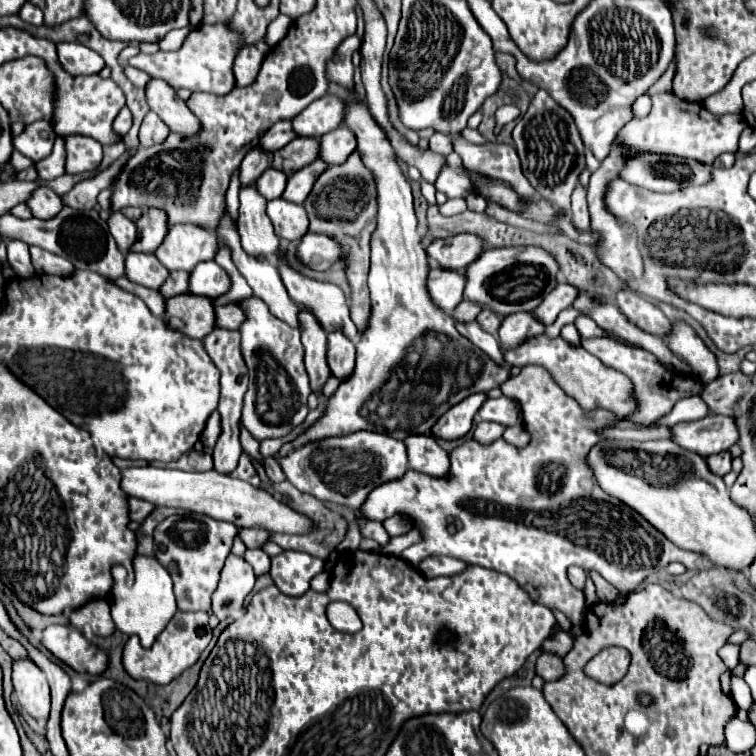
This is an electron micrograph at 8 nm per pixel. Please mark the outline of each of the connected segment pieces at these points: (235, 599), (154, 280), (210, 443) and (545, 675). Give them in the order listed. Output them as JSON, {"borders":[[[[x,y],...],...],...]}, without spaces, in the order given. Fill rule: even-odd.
{"borders":[[[[230,554],[226,558],[226,564],[222,568],[222,578],[212,594],[212,612],[224,620],[232,610],[240,610],[244,604],[244,598],[254,588],[254,572],[252,566],[236,554]]],[[[128,254],[126,256],[126,278],[134,284],[146,288],[160,288],[160,284],[168,278],[168,270],[156,260],[154,254]]],[[[212,412],[210,418],[208,418],[208,422],[206,422],[204,432],[200,434],[200,440],[202,440],[208,448],[214,448],[214,444],[216,444],[216,440],[218,440],[220,432],[222,432],[222,420],[220,420],[220,414],[218,414],[218,412]]],[[[540,654],[536,660],[536,676],[540,676],[544,682],[556,680],[564,674],[564,664],[562,658],[554,654]]]]}

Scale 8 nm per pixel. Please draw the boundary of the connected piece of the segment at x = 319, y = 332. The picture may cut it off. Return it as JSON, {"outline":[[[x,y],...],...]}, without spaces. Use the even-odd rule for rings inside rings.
{"outline":[[[302,310],[300,312],[302,326],[302,346],[304,346],[304,366],[310,376],[312,392],[320,392],[328,378],[332,376],[326,364],[326,332],[320,328],[316,318]]]}

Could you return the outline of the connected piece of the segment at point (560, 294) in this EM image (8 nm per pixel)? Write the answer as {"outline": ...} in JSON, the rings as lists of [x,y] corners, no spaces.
{"outline":[[[558,284],[532,314],[536,316],[536,320],[540,320],[544,326],[548,326],[548,324],[552,324],[556,320],[556,316],[564,308],[572,306],[576,294],[578,294],[578,290],[574,286],[570,286],[570,284]]]}

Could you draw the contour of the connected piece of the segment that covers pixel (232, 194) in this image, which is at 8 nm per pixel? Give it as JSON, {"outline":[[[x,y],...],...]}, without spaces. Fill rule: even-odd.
{"outline":[[[232,176],[230,188],[226,192],[226,212],[234,222],[238,220],[238,192],[240,192],[240,184],[236,182],[236,176]]]}

